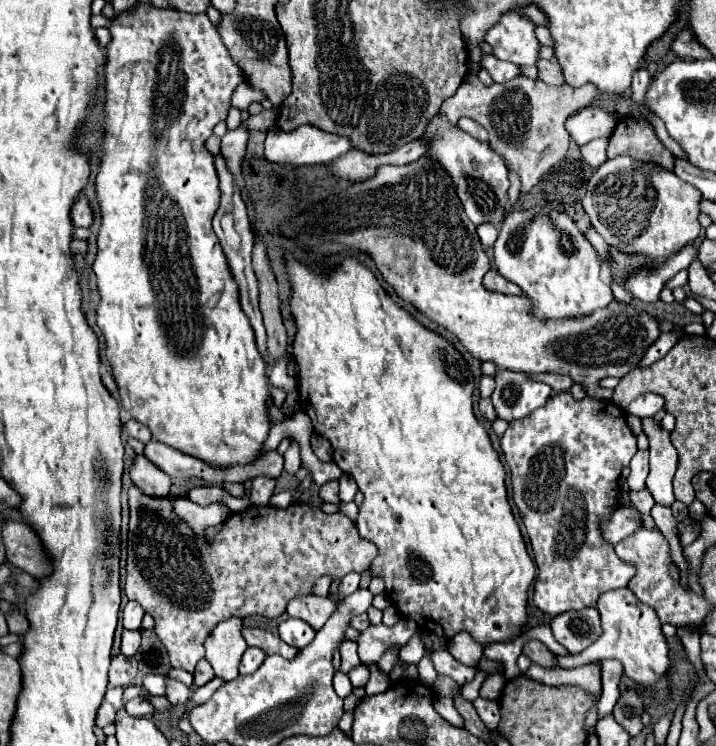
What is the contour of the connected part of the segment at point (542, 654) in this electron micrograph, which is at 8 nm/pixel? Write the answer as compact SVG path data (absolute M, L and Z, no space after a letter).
M528 640L522 648L522 654L540 666L554 666L554 654L540 640Z

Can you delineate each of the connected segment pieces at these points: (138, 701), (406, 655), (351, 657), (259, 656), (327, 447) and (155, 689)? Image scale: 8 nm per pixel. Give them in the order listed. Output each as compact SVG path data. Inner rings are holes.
M134 698L134 700L130 700L128 704L126 704L126 712L130 714L130 716L138 717L146 716L146 714L150 714L154 708L146 702L146 700L142 700L142 698Z
M414 636L410 638L410 642L400 650L400 658L402 662L408 662L408 664L418 664L420 658L424 656L424 642L420 640L420 636Z
M344 640L342 646L340 646L340 656L342 656L342 666L340 670L342 672L350 672L352 668L356 668L360 664L360 658L358 658L358 644L352 642L352 640Z
M246 648L242 662L240 662L240 674L252 674L256 672L256 668L260 668L260 664L264 662L266 654L260 648Z
M313 433L310 441L313 452L319 460L329 462L333 459L333 448L328 440L319 434Z
M146 674L142 678L142 684L146 686L146 690L154 696L164 696L164 678L158 674Z

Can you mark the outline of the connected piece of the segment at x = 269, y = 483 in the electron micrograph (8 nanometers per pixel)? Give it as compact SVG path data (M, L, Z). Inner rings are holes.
M264 476L254 478L254 484L252 484L252 494L250 494L251 505L268 505L273 494L274 481L272 479L264 478Z

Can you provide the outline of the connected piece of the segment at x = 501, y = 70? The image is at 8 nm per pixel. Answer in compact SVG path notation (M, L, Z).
M482 54L480 66L482 66L484 70L488 70L488 74L492 76L492 80L498 82L498 84L504 84L504 82L508 82L508 80L512 80L514 76L520 74L520 66L502 62L502 60L494 58L492 54Z

